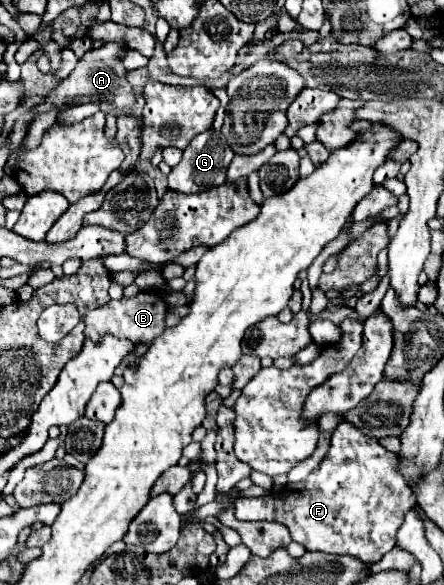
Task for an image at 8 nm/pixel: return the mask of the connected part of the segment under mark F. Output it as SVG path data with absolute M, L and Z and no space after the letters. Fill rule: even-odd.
M340 423L336 431L332 433L330 449L320 463L316 471L312 471L304 481L290 483L288 489L292 493L286 493L284 499L274 497L256 497L238 499L236 515L238 519L264 519L264 521L278 521L284 523L290 529L290 535L296 543L302 543L308 551L324 551L324 553L336 553L336 555L354 555L362 559L364 563L376 563L380 561L394 545L396 545L396 531L404 523L404 515L412 505L416 505L416 497L410 489L410 485L404 481L402 473L398 471L398 455L386 451L380 447L376 439L370 439L362 435L356 427L350 427L350 423Z

